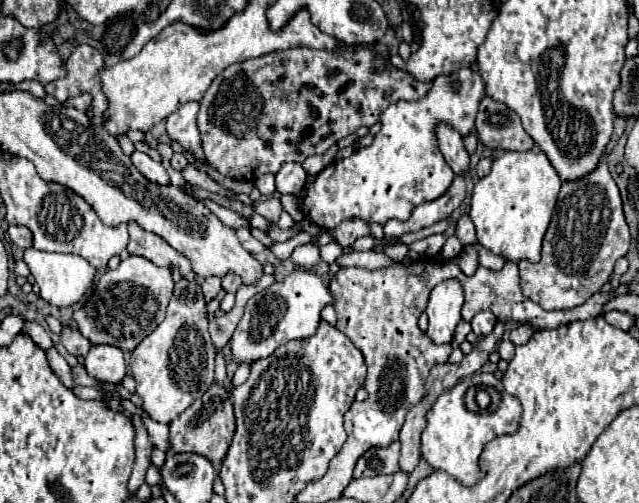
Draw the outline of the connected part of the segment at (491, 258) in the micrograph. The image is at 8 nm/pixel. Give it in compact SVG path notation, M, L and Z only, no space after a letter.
M478 242L474 244L474 248L478 250L478 256L480 256L480 264L482 266L486 266L486 268L490 268L490 270L500 270L502 266L504 266L504 258L502 256L496 256L496 254L492 254L490 250L486 250L486 248L482 248Z

